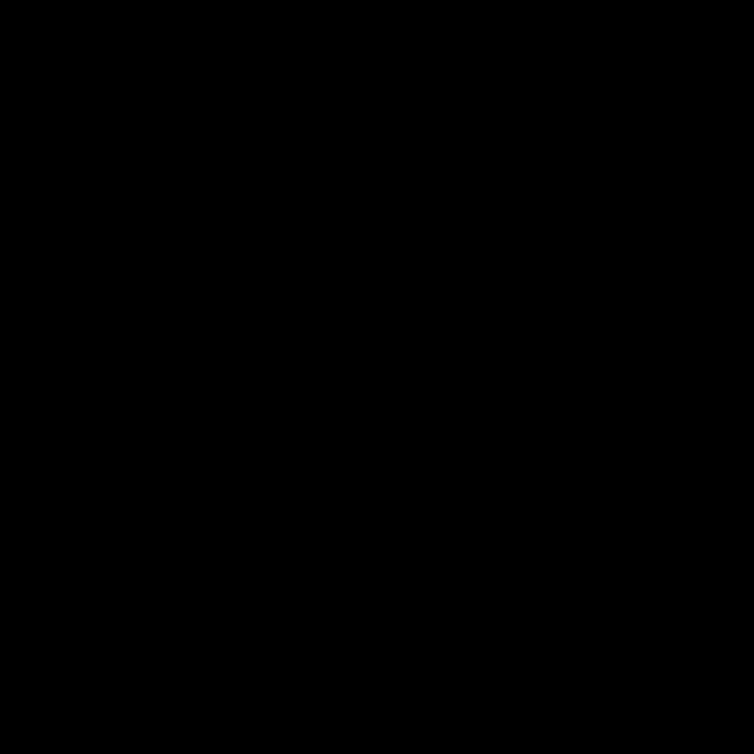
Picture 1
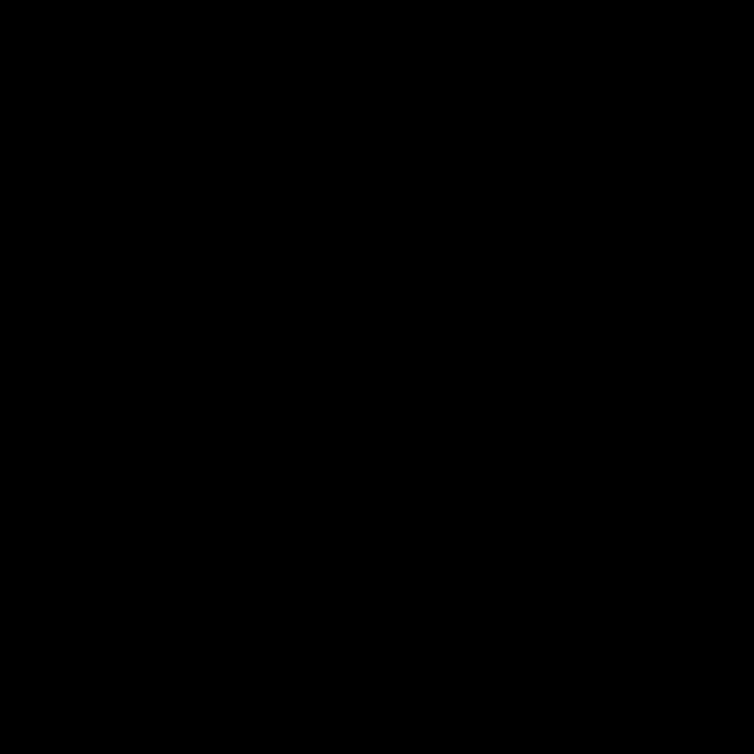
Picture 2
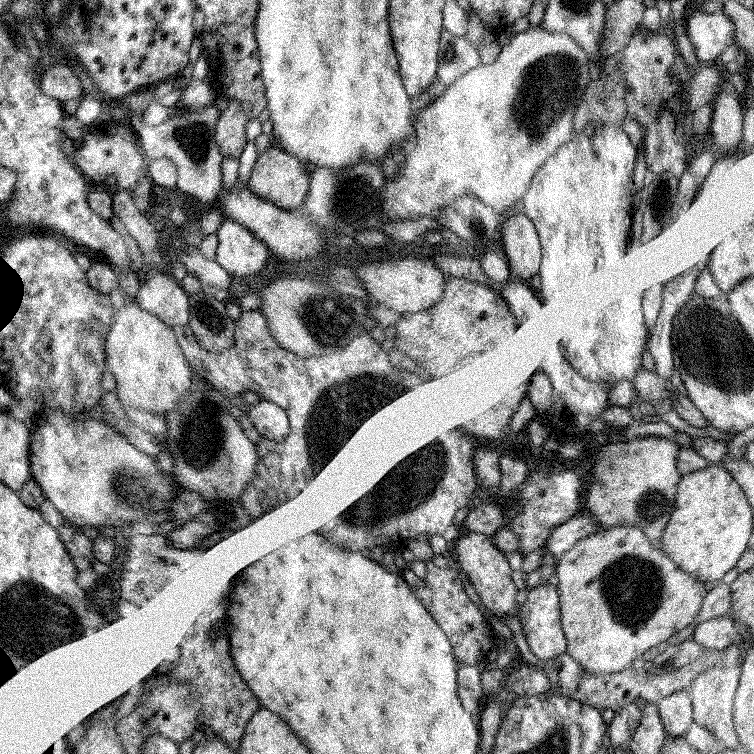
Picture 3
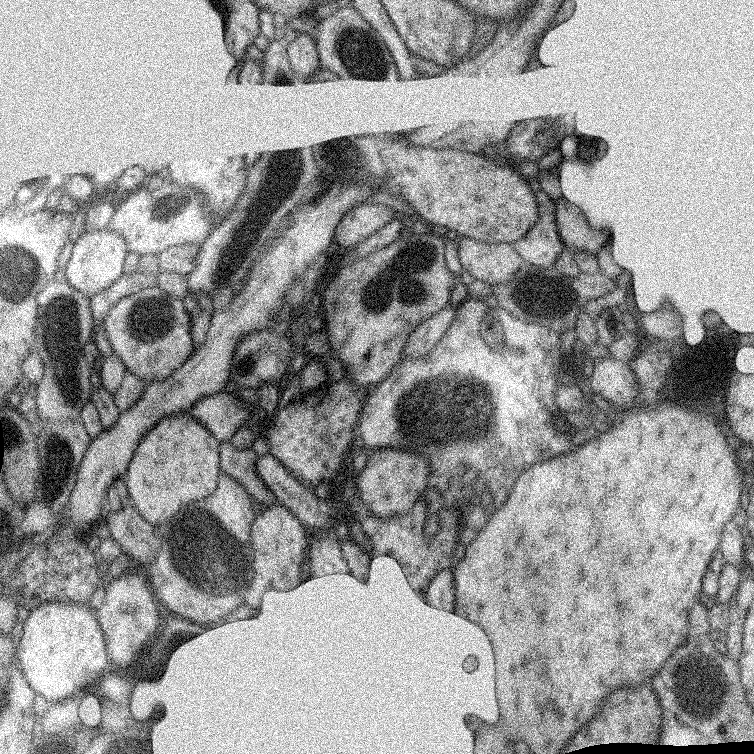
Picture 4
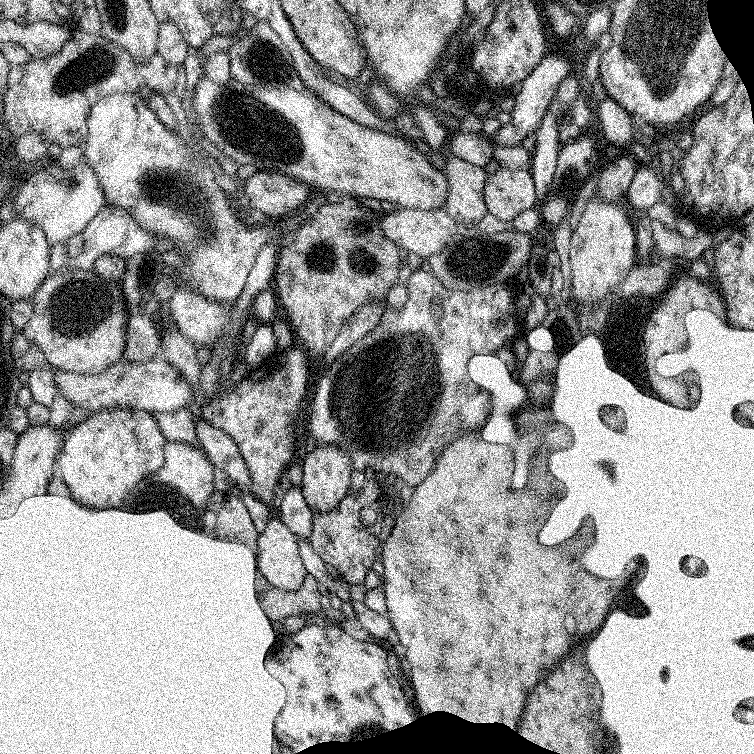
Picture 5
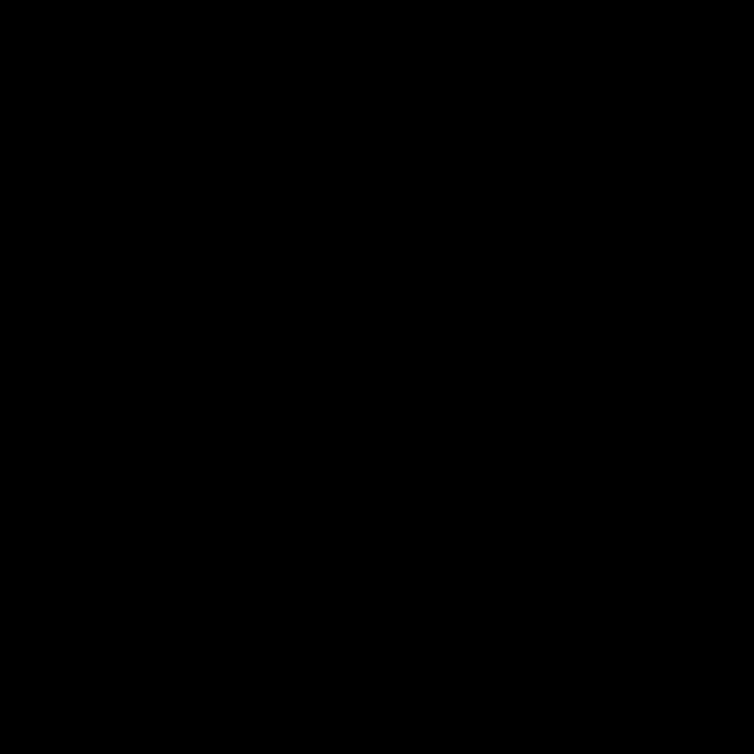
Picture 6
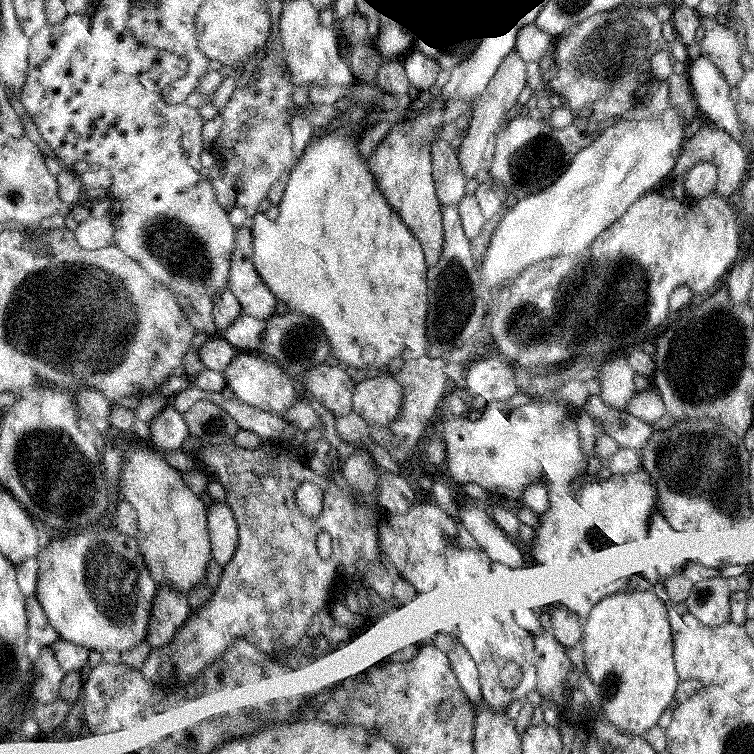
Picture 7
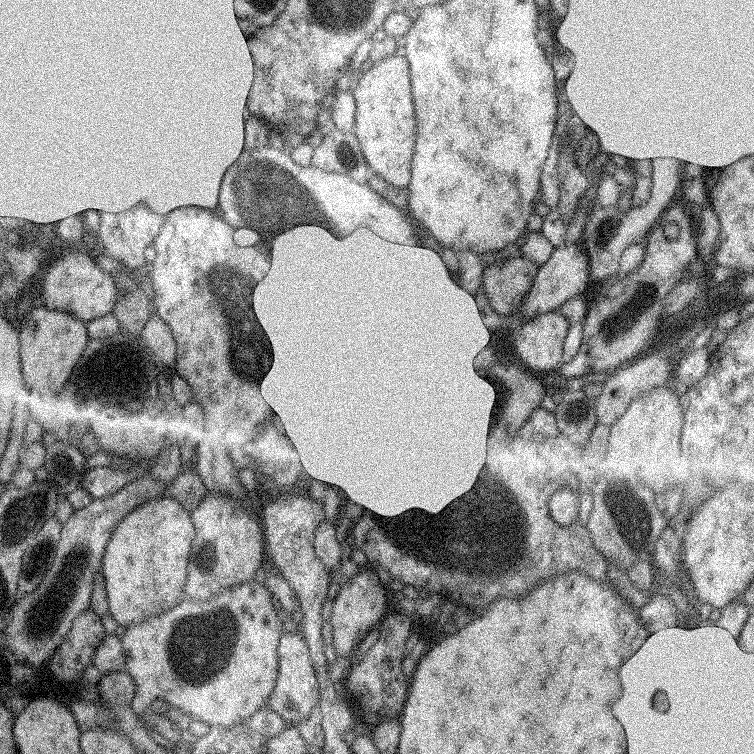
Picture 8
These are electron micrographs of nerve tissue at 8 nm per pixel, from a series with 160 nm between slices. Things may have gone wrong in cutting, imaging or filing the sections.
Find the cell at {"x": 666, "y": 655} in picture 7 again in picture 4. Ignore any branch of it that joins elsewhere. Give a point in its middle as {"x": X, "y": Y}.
{"x": 182, "y": 459}

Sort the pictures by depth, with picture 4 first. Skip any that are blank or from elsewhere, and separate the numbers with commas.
4, 5, 8, 3, 7

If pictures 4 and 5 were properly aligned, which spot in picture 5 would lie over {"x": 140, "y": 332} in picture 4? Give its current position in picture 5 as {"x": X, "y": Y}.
{"x": 71, "y": 319}

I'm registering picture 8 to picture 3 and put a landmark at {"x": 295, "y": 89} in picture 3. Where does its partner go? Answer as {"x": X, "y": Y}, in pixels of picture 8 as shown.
{"x": 516, "y": 191}

